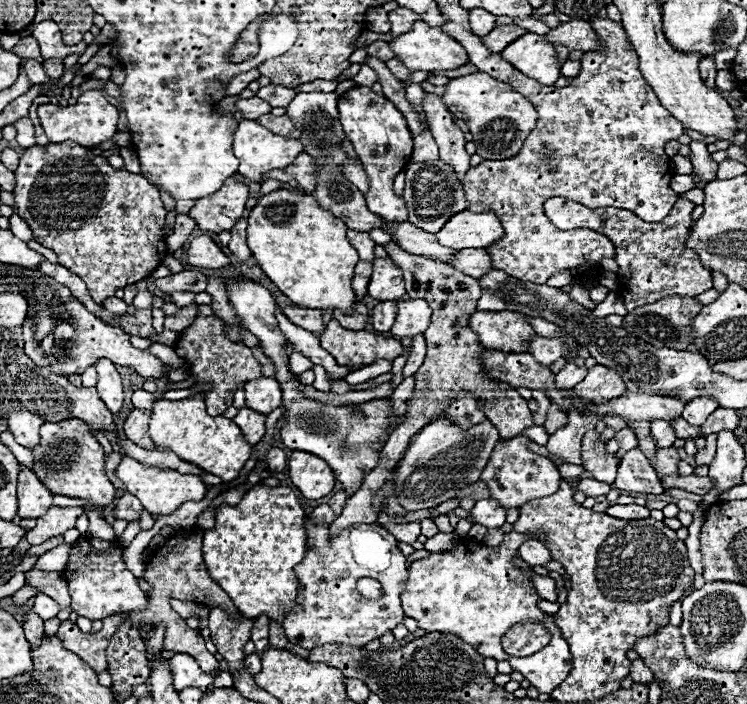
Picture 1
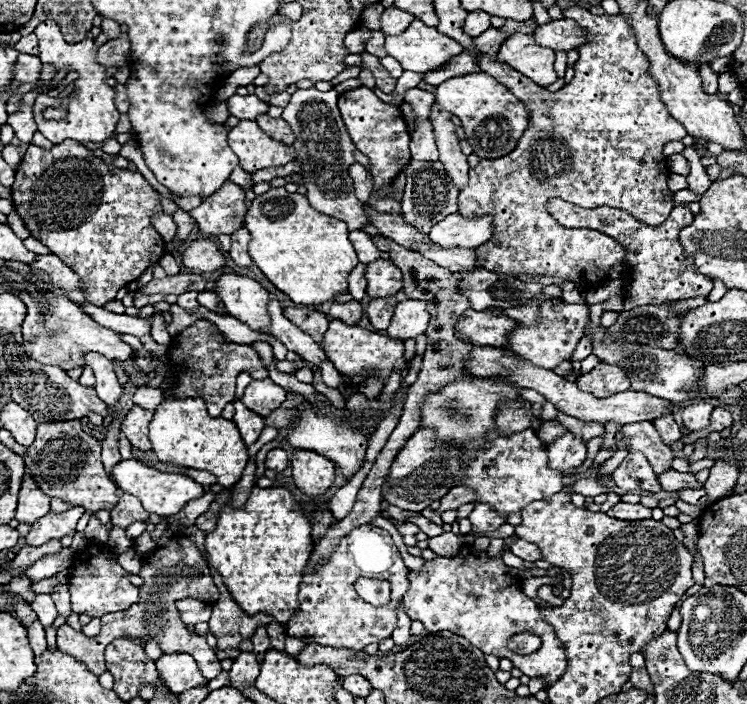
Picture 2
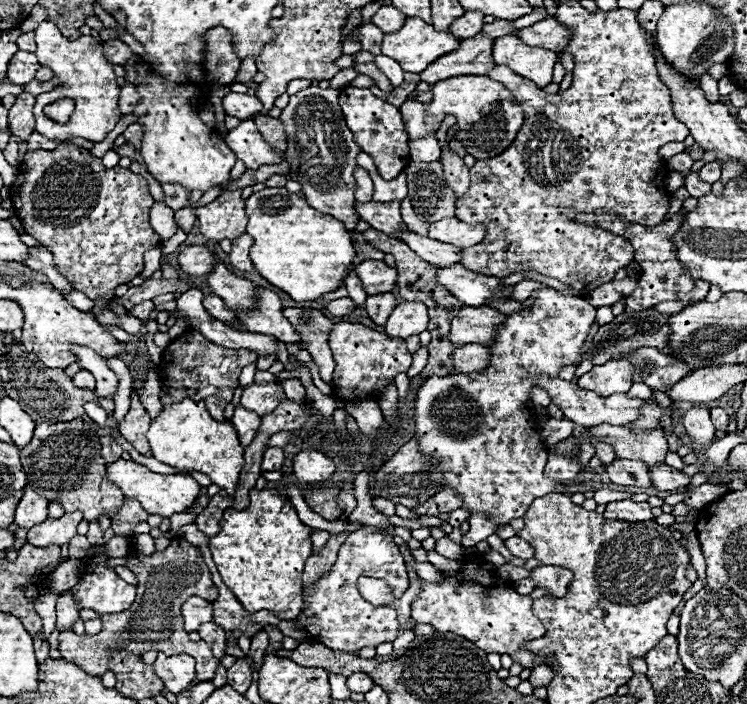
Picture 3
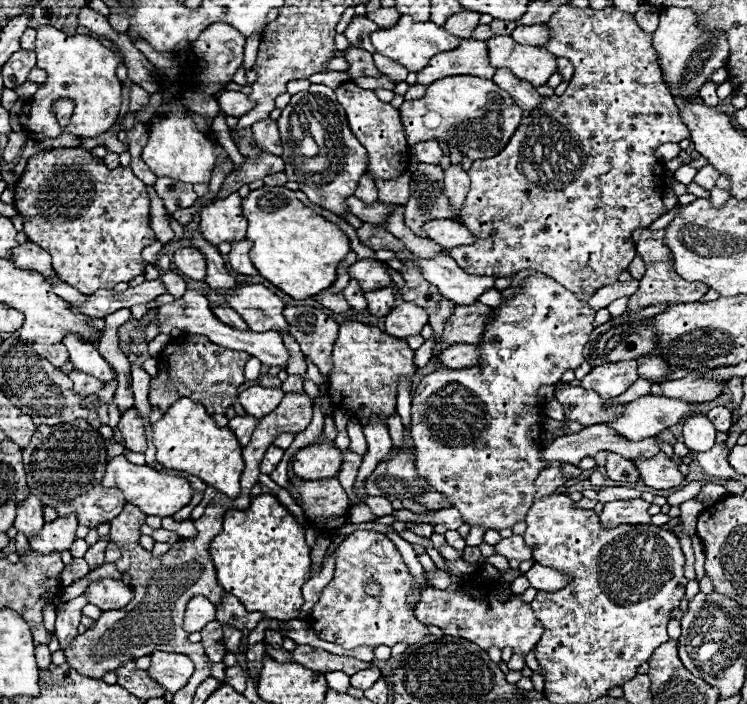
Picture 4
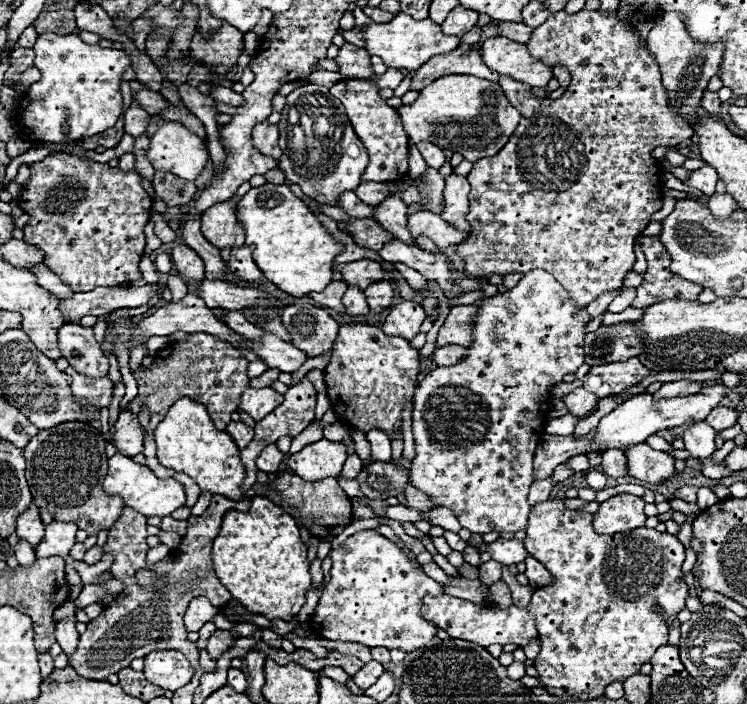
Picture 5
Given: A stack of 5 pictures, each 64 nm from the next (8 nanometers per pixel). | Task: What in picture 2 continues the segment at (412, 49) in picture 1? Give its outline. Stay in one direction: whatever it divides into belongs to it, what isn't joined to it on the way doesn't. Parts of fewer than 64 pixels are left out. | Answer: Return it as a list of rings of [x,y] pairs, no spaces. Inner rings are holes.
[[[414,20],[398,36],[386,36],[384,48],[388,56],[402,64],[404,70],[418,74],[444,66],[452,56],[464,50],[456,40],[440,34],[432,26],[426,26],[422,20]]]

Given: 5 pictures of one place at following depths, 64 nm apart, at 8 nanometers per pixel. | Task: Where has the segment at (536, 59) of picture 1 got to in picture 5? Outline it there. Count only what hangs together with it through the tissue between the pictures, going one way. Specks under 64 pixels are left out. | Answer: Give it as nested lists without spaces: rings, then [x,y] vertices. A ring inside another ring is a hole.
[[[502,36],[488,38],[482,44],[482,62],[488,68],[528,86],[544,88],[552,80],[550,66],[540,64],[540,60],[534,60],[524,44],[512,42]]]

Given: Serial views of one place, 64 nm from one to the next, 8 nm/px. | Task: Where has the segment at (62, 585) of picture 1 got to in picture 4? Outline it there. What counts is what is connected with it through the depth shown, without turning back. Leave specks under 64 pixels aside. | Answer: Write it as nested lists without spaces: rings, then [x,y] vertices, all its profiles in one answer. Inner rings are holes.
[[[82,594],[74,600],[64,602],[64,608],[56,616],[56,638],[62,644],[62,648],[70,648],[70,642],[76,638],[76,628],[80,624],[82,608],[88,604],[88,596]]]

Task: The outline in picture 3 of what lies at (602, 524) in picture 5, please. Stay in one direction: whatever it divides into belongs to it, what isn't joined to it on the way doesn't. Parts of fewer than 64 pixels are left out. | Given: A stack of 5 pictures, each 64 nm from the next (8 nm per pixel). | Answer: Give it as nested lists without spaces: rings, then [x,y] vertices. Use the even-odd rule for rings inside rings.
[[[618,500],[608,502],[604,510],[606,520],[624,520],[624,522],[640,522],[640,520],[652,520],[650,504],[648,502],[634,502],[634,500]]]

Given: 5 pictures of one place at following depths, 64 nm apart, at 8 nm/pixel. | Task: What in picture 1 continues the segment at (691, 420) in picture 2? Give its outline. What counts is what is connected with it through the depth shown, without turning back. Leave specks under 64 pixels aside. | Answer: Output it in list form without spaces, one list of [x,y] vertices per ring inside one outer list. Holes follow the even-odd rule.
[[[698,396],[696,400],[690,400],[682,412],[682,418],[692,424],[692,426],[702,426],[704,420],[718,408],[714,398],[708,396]]]

